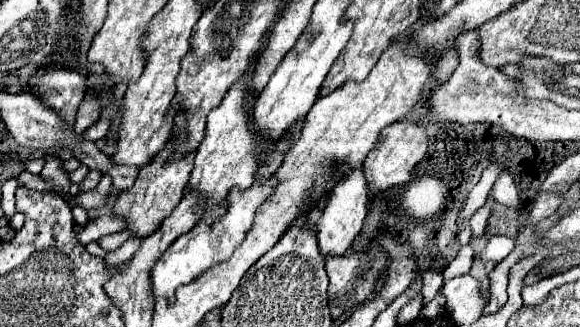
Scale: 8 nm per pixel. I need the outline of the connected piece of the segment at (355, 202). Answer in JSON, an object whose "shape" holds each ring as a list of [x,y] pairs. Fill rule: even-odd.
{"shape":[[[355,169],[351,171],[351,175],[347,175],[345,179],[341,179],[333,191],[329,193],[329,199],[323,207],[323,217],[317,223],[317,241],[319,241],[319,249],[321,253],[345,253],[349,249],[349,245],[353,243],[353,239],[359,235],[363,219],[367,215],[371,203],[371,195],[369,195],[369,183],[365,179],[363,169]]]}

